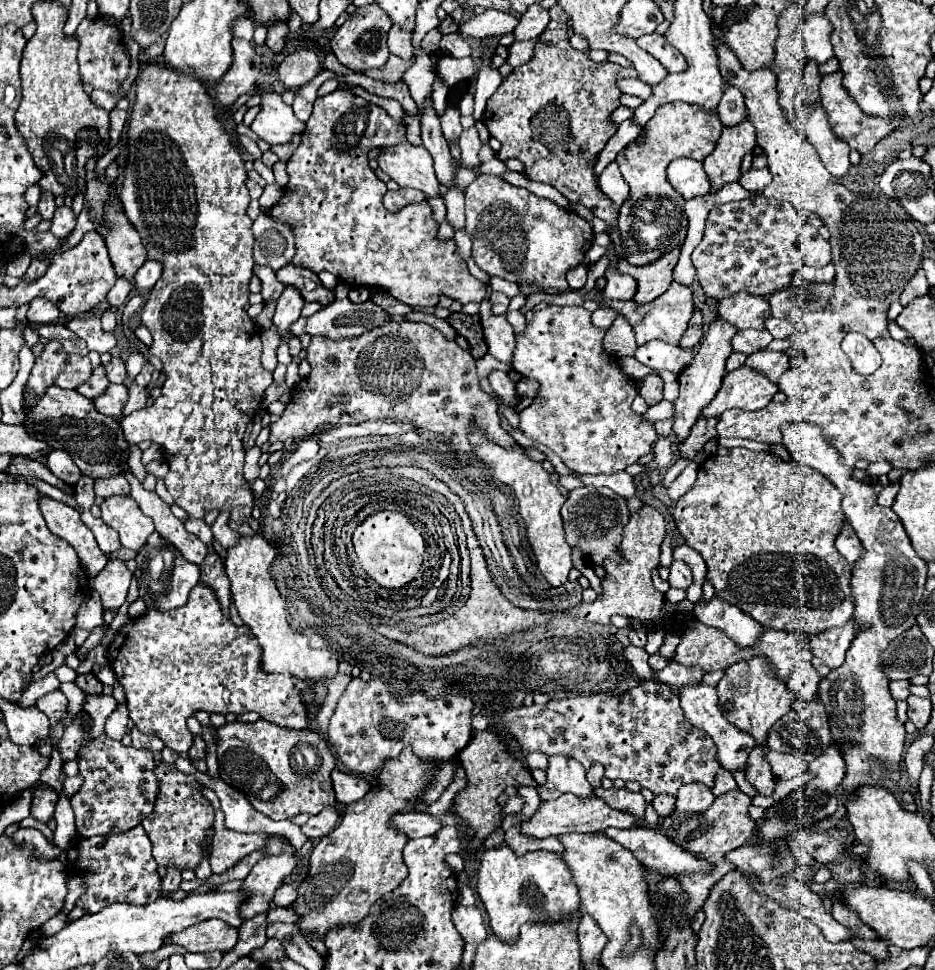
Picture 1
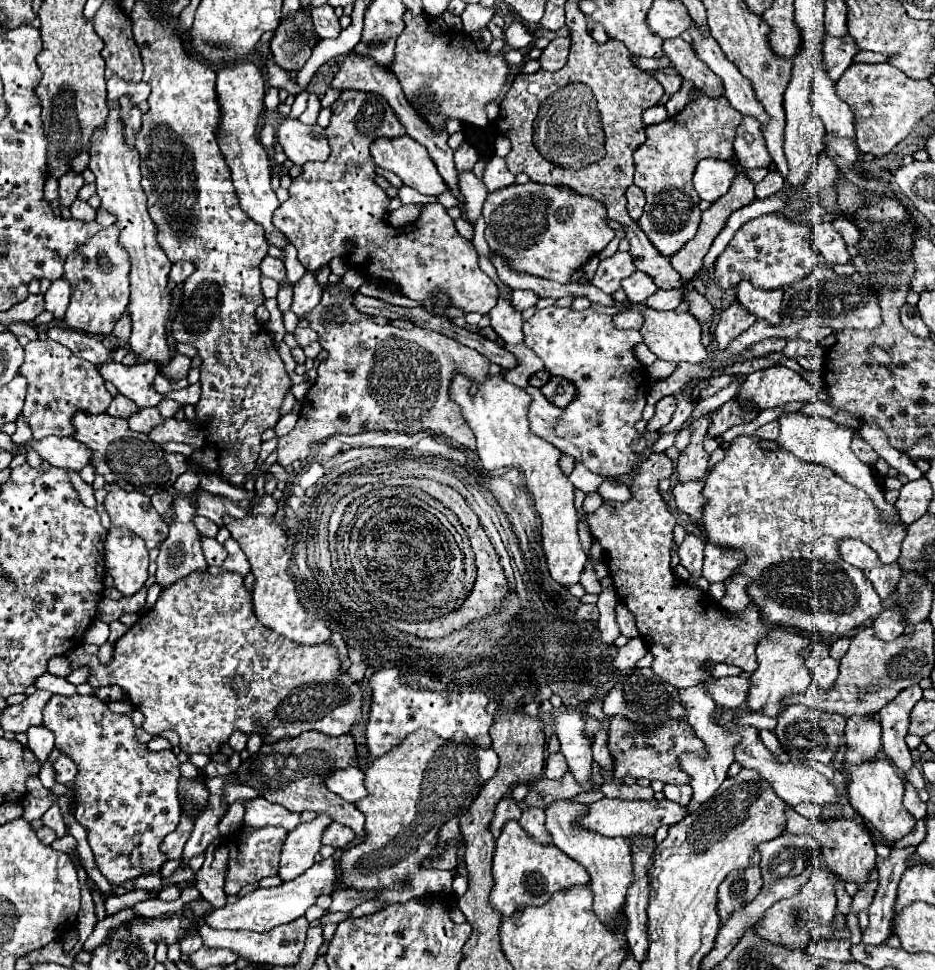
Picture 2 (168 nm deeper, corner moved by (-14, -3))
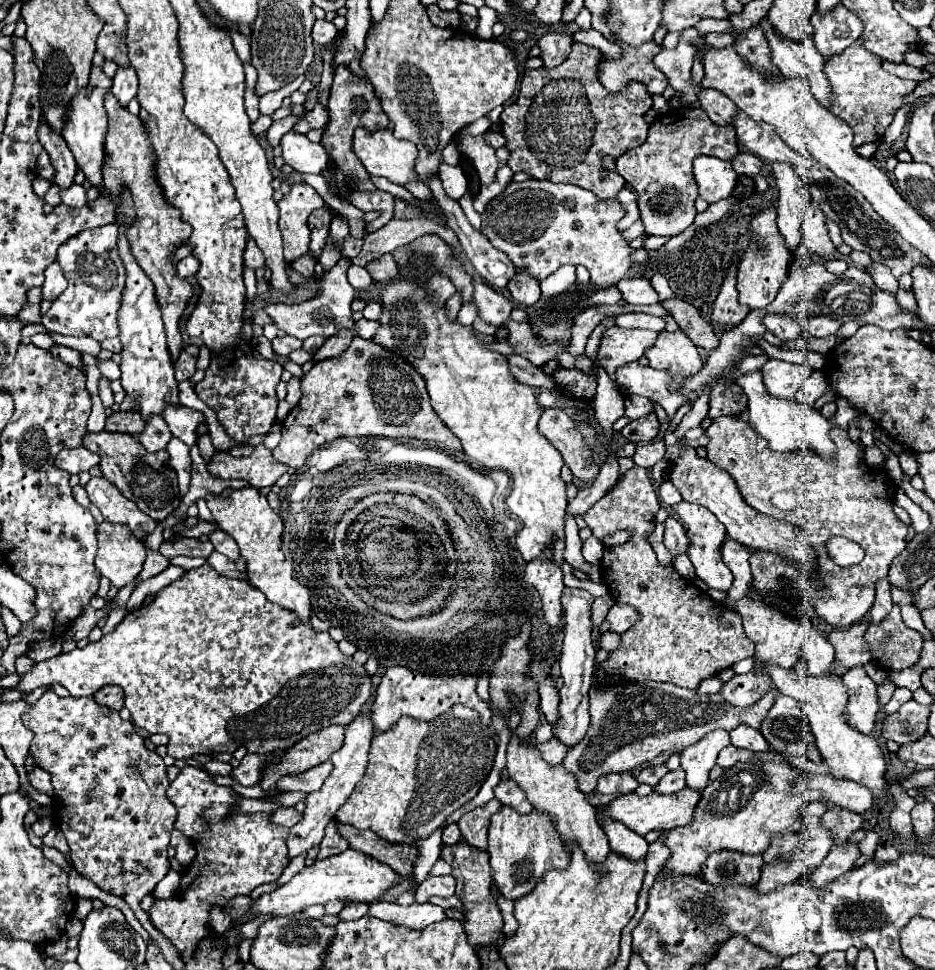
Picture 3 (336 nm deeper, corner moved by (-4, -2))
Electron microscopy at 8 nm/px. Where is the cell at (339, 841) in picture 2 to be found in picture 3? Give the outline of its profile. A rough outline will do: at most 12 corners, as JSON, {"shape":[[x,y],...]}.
{"shape":[[333,822],[325,828],[325,838],[317,858],[341,854],[349,848]]}

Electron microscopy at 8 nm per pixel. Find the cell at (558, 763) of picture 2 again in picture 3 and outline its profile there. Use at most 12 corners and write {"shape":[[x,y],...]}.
{"shape":[[557,740],[537,744],[541,758],[559,766],[567,748]]}

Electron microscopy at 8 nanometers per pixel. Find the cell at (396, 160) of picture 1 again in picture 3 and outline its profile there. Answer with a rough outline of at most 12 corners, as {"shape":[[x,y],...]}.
{"shape":[[357,128],[353,148],[371,176],[399,186],[413,174],[417,146],[389,128]]}

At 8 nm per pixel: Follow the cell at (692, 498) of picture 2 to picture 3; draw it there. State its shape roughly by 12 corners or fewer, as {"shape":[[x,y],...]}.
{"shape":[[671,506],[691,540],[689,558],[705,584],[729,592],[721,562],[725,526],[707,508]]}

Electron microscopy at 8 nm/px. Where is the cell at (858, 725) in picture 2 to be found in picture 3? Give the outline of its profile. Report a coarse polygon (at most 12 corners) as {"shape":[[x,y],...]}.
{"shape":[[861,666],[841,676],[845,720],[871,734],[879,712],[875,682]]}

